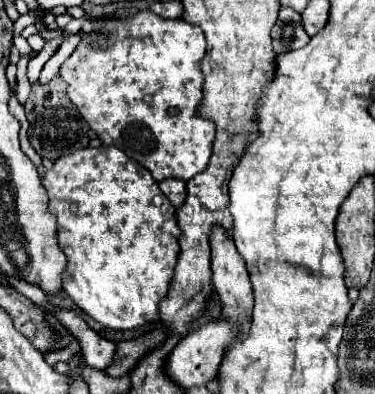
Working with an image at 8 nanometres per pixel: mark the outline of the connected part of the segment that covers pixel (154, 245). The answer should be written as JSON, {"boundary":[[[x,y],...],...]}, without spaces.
{"boundary":[[[99,146],[99,148],[75,150],[75,152],[67,154],[67,156],[61,156],[59,160],[55,160],[53,168],[45,172],[41,182],[43,182],[43,186],[45,186],[47,194],[49,194],[49,212],[57,216],[57,242],[59,242],[59,248],[67,256],[67,274],[63,274],[63,288],[71,296],[71,300],[87,316],[91,316],[95,322],[99,322],[105,328],[131,330],[131,328],[137,328],[137,326],[145,326],[149,322],[157,322],[159,320],[159,302],[167,296],[171,280],[173,280],[173,274],[175,274],[175,266],[177,266],[177,258],[179,258],[179,236],[181,236],[181,230],[177,226],[175,208],[171,206],[167,196],[161,194],[161,190],[159,190],[157,182],[151,178],[151,174],[147,170],[143,170],[143,166],[139,166],[137,162],[131,162],[131,158],[127,158],[119,148],[115,148],[115,146]]]}

